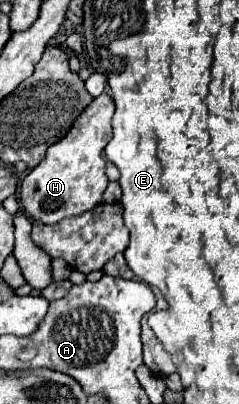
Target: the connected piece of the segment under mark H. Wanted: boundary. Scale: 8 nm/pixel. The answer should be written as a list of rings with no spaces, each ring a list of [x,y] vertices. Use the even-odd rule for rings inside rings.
[[[108,93],[94,97],[94,101],[74,121],[66,137],[48,149],[46,157],[24,177],[20,185],[20,205],[24,215],[28,215],[32,221],[54,225],[66,217],[82,215],[102,203],[102,195],[108,185],[102,151],[112,139],[112,115],[112,97]]]

